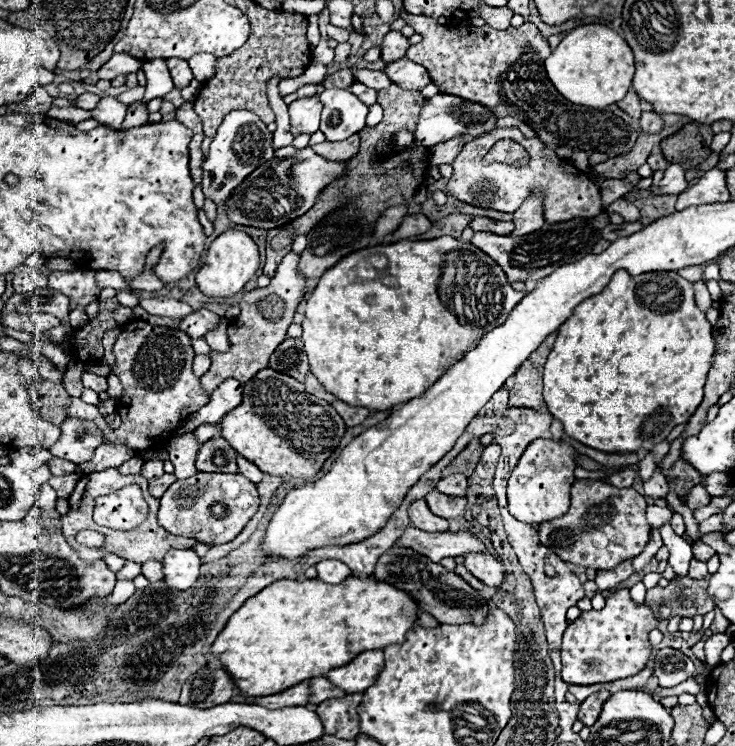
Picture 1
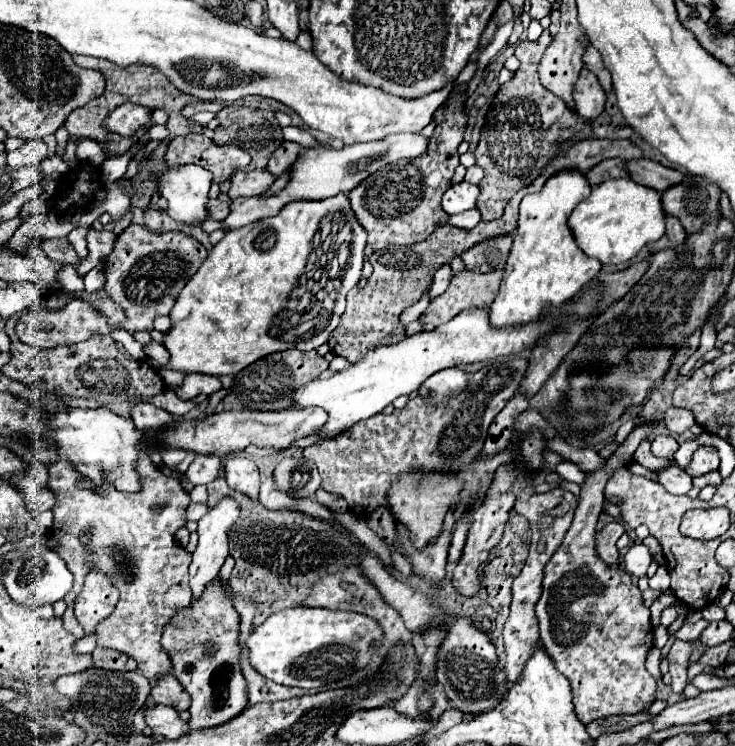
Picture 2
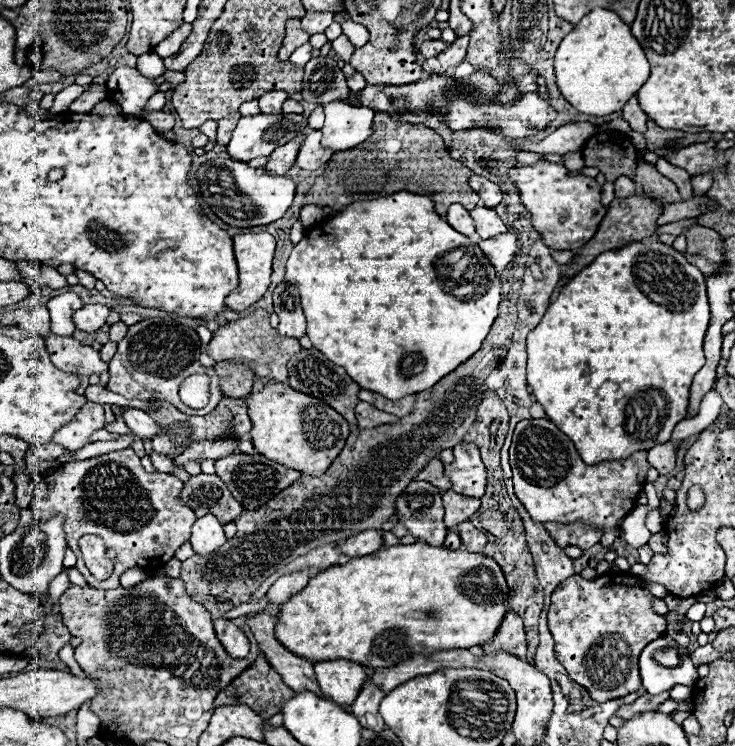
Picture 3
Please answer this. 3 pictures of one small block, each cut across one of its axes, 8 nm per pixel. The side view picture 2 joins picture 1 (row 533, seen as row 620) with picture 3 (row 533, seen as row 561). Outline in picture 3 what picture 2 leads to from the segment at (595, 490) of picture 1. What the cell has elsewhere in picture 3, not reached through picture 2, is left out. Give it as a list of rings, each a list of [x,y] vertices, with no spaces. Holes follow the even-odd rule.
[[[546,522],[546,530],[554,538],[554,542],[562,548],[566,546],[578,546],[578,548],[592,548],[600,542],[600,530],[592,528],[590,524],[582,522],[570,522],[570,524],[558,524],[558,522]]]

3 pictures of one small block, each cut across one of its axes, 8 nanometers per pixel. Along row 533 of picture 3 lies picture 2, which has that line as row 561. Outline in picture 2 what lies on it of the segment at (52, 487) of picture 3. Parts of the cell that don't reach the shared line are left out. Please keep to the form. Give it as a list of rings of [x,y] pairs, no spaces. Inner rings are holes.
[[[146,454],[138,458],[136,472],[140,476],[142,490],[128,494],[118,492],[112,486],[92,488],[90,482],[74,470],[72,462],[56,460],[48,468],[48,486],[54,494],[58,494],[58,502],[52,510],[52,538],[58,542],[54,550],[60,558],[64,558],[66,566],[74,574],[74,588],[64,598],[68,604],[68,610],[62,616],[66,630],[70,630],[76,638],[88,636],[84,626],[74,618],[74,598],[78,596],[78,590],[82,590],[86,574],[90,574],[90,570],[102,570],[102,574],[106,574],[118,588],[120,600],[114,612],[94,628],[98,646],[130,654],[138,662],[138,670],[142,670],[148,680],[156,680],[158,676],[172,672],[170,658],[160,644],[164,624],[178,608],[190,606],[192,600],[188,586],[192,552],[184,550],[174,538],[178,528],[186,526],[190,496],[182,490],[180,480],[164,476]],[[90,526],[94,526],[94,530],[90,530]],[[86,530],[90,530],[88,544],[80,540]]]

